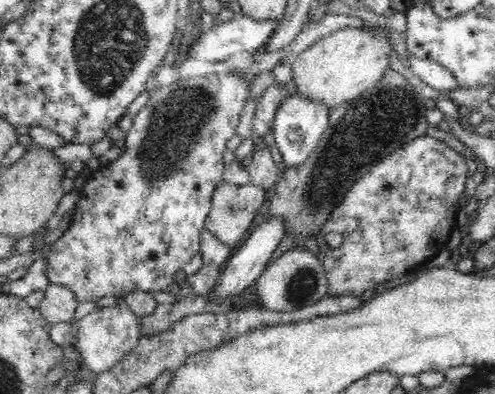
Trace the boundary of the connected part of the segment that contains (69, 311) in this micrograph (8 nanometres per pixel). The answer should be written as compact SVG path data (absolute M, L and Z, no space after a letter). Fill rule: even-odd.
M50 285L41 305L43 316L54 322L74 322L79 301L76 294L64 285Z

